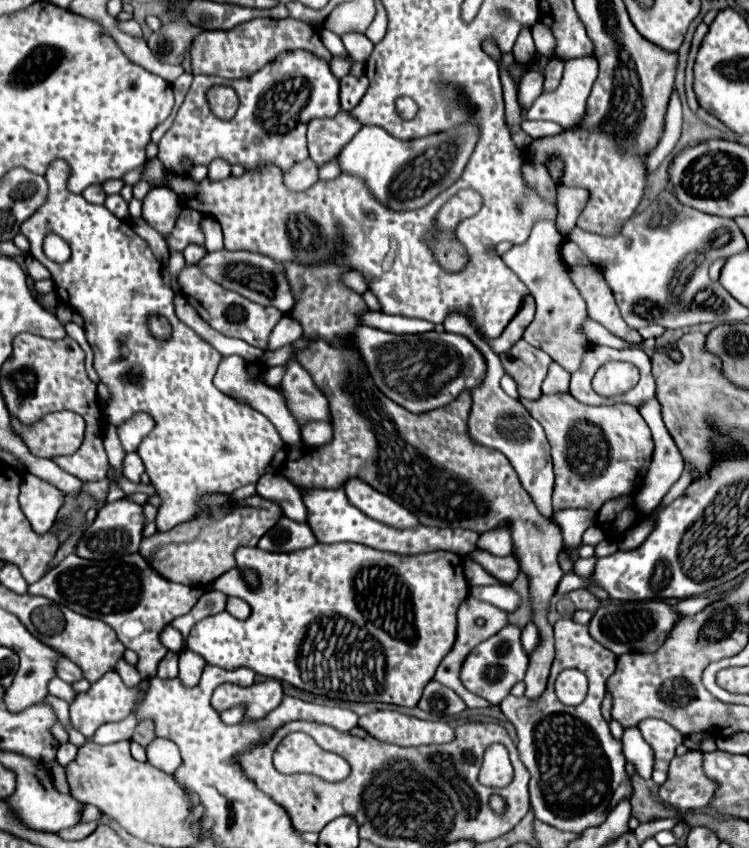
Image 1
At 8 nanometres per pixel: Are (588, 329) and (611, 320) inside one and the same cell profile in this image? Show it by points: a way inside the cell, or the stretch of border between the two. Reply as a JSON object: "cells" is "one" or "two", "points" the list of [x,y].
{"cells":"two","points":[[589,316],[592,318],[597,318],[599,324],[602,324],[612,335],[618,336],[618,339],[624,340],[624,343],[632,344],[635,347]]}

